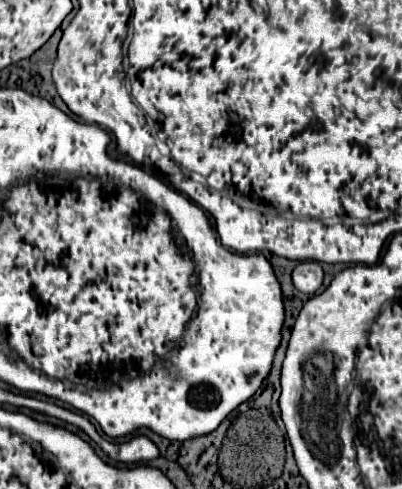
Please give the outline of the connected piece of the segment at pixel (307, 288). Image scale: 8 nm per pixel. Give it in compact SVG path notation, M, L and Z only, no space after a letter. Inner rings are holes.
M300 262L292 272L294 286L304 294L314 294L322 286L322 278L324 272L318 262Z

